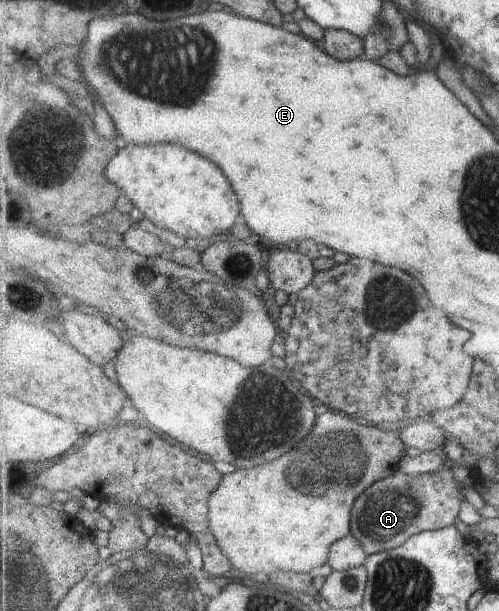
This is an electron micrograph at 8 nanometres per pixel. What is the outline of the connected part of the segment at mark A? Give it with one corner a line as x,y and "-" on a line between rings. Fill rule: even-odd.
450,464
445,465
440,471
424,475
403,473
403,469
400,468
391,477
377,481
357,499
352,511
352,536
364,546
368,556
384,553
401,547
415,535
455,527
455,519
458,518
461,508
459,505
463,500
466,499
453,479

